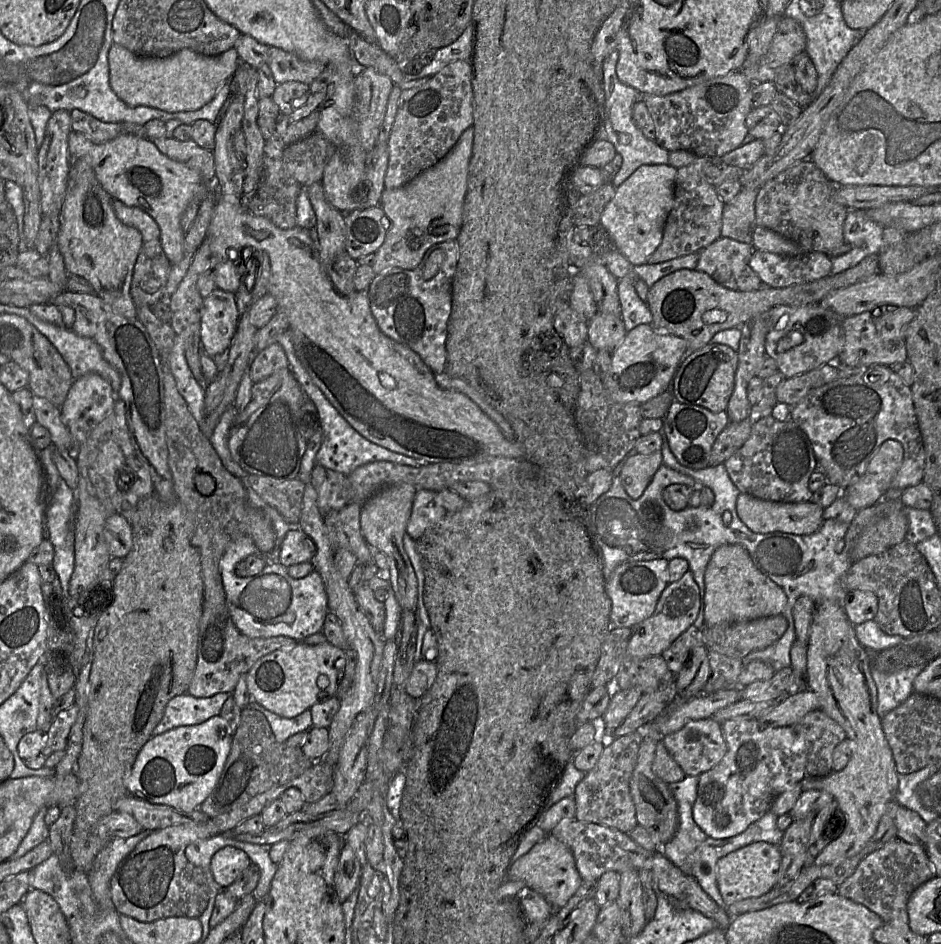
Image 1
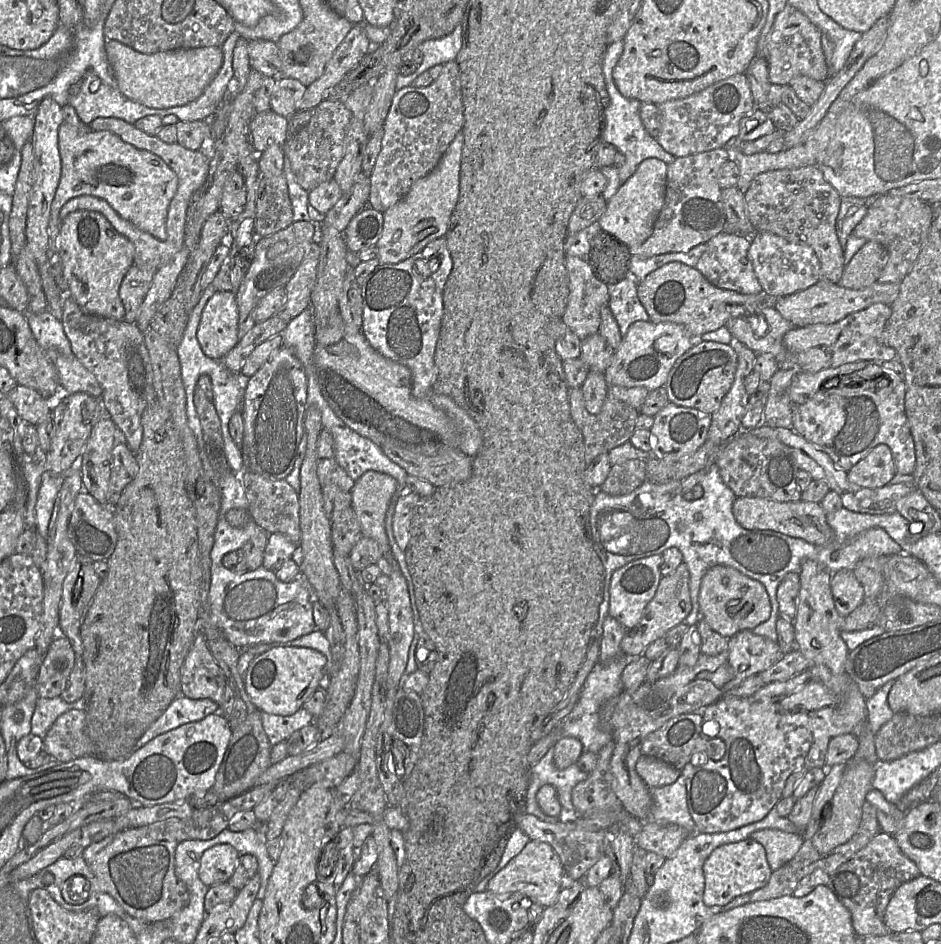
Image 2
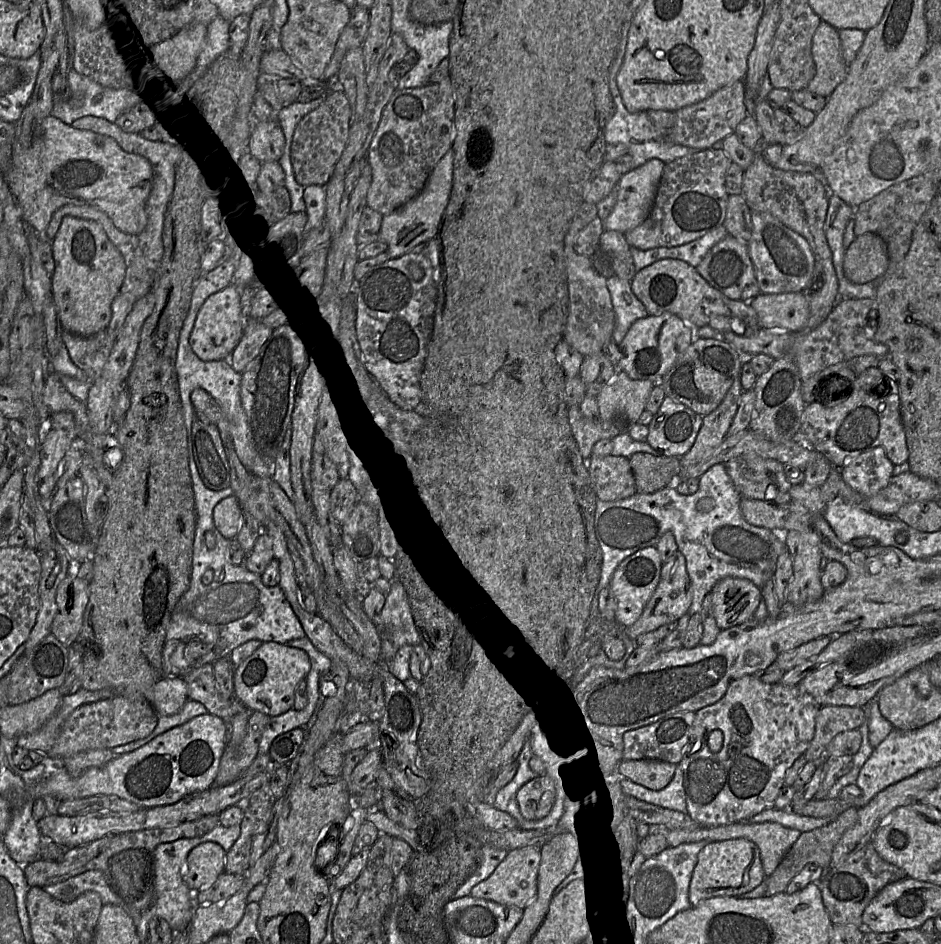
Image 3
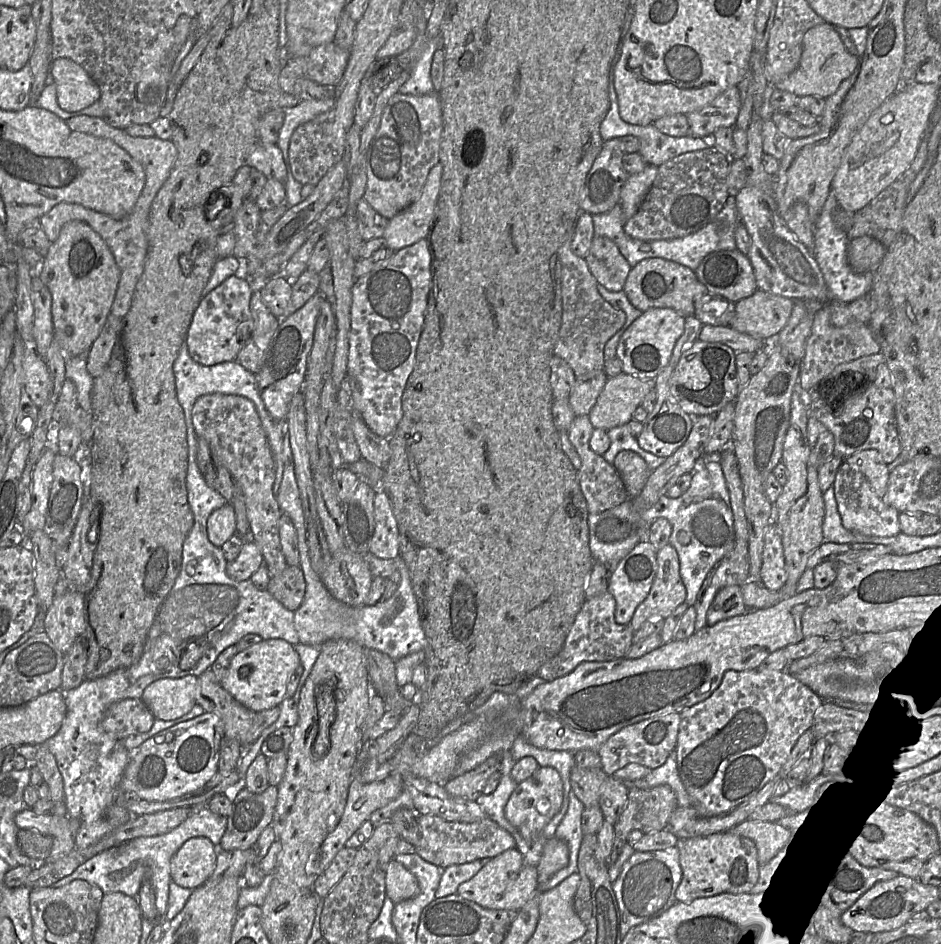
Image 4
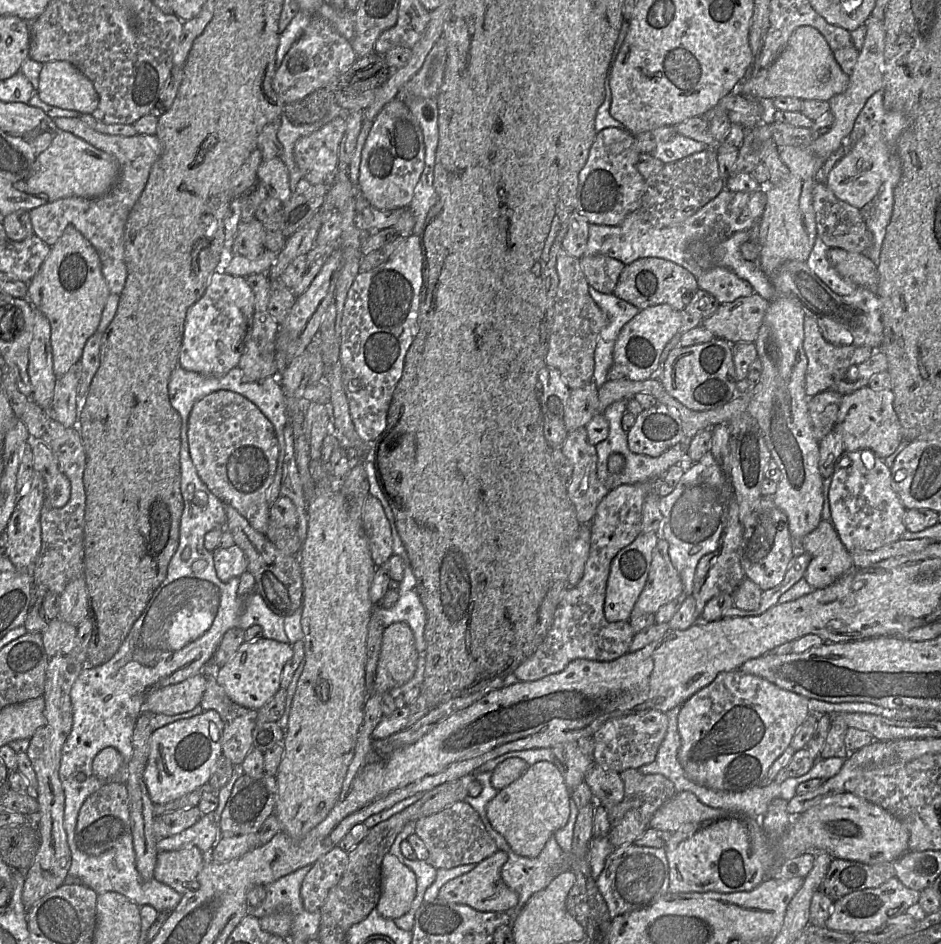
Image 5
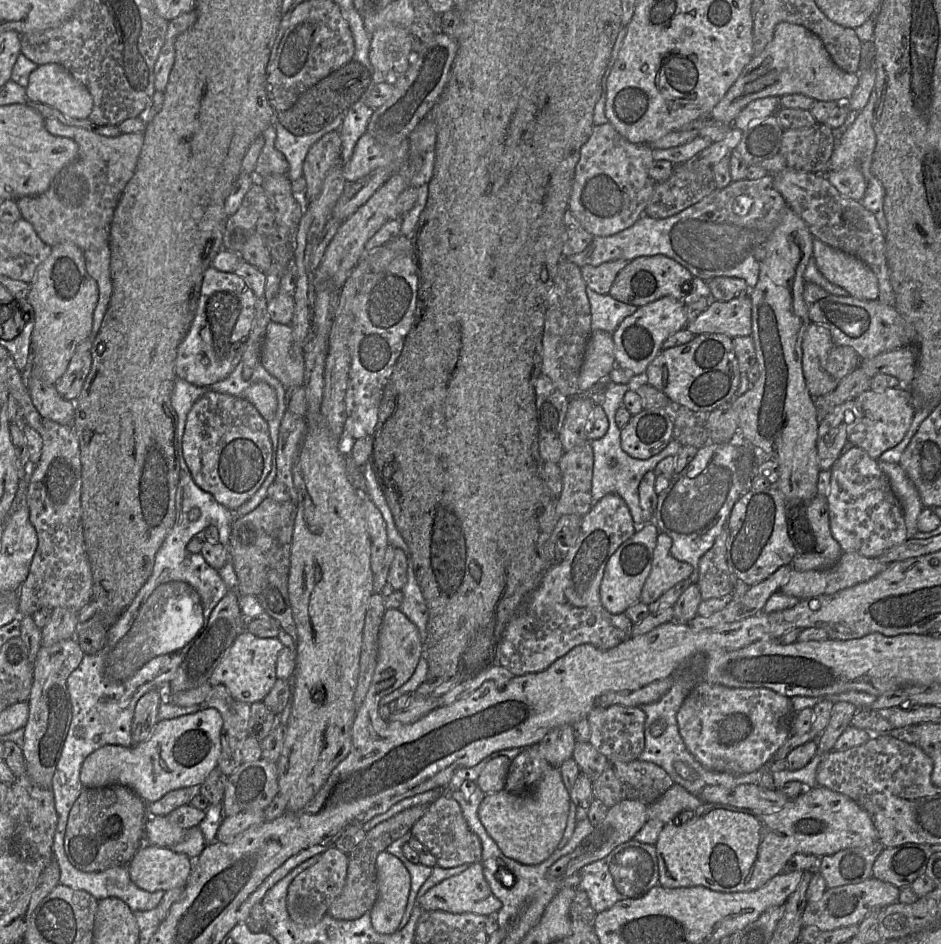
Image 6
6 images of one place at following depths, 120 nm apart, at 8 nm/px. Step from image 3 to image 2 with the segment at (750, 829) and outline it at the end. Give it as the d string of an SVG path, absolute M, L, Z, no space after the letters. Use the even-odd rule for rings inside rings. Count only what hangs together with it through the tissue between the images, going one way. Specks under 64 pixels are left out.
M646 821L640 833L633 838L642 851L654 852L667 859L689 836L690 834L678 825L662 826L654 821ZM762 829L751 834L750 839L760 843L766 852L772 871L790 861L803 843L801 833L788 833L776 829Z

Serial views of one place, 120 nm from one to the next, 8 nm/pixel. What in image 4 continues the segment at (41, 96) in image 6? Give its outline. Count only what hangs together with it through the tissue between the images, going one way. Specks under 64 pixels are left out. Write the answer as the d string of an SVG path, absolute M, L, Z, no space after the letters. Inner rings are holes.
M69 58L53 59L49 74L56 87L57 103L66 112L78 112L100 99L101 92L95 81Z

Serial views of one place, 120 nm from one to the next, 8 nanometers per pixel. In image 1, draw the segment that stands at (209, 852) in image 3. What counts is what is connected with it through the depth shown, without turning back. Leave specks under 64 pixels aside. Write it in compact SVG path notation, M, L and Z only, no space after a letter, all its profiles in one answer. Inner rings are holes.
M224 847L211 858L210 870L215 882L222 888L227 888L251 864L246 853L234 848Z

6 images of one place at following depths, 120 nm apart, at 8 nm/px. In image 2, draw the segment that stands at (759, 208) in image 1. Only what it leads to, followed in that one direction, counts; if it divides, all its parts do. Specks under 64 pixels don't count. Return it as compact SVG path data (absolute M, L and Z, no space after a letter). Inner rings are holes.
M811 165L811 166L805 166L805 167L795 168L795 169L772 170L772 171L761 173L752 180L748 190L744 193L744 198L746 202L746 210L747 210L748 218L752 226L756 230L756 232L768 232L768 233L783 237L788 241L811 247L814 250L819 260L822 280L827 280L832 283L838 284L844 270L844 251L840 245L839 239L836 234L836 219L839 213L842 197L832 187L832 185L830 185L826 181L826 179L824 178L818 166Z

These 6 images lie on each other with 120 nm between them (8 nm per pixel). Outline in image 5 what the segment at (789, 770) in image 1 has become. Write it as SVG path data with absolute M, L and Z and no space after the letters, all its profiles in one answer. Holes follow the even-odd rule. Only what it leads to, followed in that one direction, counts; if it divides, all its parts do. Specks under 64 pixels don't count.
M739 670L720 672L710 684L694 693L680 706L679 714L677 716L678 731L681 737L678 760L683 767L686 776L699 785L721 791L742 792L752 787L759 786L766 778L768 770L773 762L787 747L790 746L794 734L810 714L808 702L809 698L782 689L762 677L743 673Z

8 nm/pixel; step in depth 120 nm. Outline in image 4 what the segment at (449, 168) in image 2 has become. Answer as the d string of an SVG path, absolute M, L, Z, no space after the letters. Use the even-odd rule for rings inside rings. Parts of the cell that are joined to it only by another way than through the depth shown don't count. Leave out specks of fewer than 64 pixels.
M438 163L429 172L417 200L389 220L383 237L388 248L398 251L426 239L436 218L443 166Z

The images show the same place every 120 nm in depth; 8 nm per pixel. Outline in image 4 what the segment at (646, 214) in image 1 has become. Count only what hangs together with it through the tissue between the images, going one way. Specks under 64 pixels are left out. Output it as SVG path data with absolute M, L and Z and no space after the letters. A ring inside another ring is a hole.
M652 164L637 174L631 174L620 193L620 204L624 211L624 221L628 221L639 209L658 173Z

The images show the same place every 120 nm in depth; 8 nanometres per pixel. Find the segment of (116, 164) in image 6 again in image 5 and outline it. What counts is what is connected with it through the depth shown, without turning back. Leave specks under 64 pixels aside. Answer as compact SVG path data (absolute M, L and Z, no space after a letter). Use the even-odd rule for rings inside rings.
M59 117L54 119L54 123L59 129L113 156L119 165L118 178L104 195L91 199L63 198L29 211L34 235L49 247L58 241L68 226L73 226L96 250L101 262L101 271L109 289L109 295L96 330L96 332L104 333L115 316L120 294L127 278L124 260L125 225L132 208L145 189L152 166L162 154L162 145L155 135L137 134L122 137L101 134L78 118Z

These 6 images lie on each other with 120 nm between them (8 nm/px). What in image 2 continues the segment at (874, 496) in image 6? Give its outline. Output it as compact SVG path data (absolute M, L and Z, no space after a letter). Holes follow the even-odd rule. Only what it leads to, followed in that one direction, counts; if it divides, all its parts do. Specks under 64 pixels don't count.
M885 444L877 445L847 472L852 484L866 488L880 488L891 484L895 475L892 452Z

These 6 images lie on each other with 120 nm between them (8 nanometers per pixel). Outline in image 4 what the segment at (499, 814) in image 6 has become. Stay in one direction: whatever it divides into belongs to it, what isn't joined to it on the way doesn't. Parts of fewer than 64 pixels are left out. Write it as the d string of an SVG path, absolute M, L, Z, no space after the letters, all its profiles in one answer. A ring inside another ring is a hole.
M539 767L531 777L517 785L505 806L505 817L526 840L536 839L559 813L563 798L564 788L559 773L551 767Z

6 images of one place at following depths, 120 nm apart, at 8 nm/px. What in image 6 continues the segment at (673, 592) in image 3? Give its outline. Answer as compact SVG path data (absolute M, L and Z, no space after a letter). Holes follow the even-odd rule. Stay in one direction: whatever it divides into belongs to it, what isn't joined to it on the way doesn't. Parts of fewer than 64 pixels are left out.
M660 533L653 553L652 569L640 596L640 601L647 605L692 574L692 566L674 558L670 553L671 547L671 537Z

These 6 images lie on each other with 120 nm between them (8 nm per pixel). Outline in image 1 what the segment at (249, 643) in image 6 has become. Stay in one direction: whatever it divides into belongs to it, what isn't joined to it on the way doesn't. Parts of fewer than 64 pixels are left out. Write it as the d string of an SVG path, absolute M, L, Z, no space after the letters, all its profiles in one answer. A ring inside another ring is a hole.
M302 641L293 647L275 650L260 659L251 667L246 677L249 694L261 706L284 718L293 718L309 710L314 704L336 696L338 684L344 678L346 664L345 650L328 641L309 645Z

